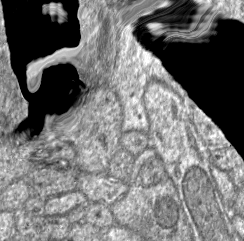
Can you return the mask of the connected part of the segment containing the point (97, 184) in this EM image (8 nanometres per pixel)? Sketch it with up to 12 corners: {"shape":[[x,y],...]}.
{"shape":[[107,174],[78,175],[89,202],[109,207],[129,184]]}

